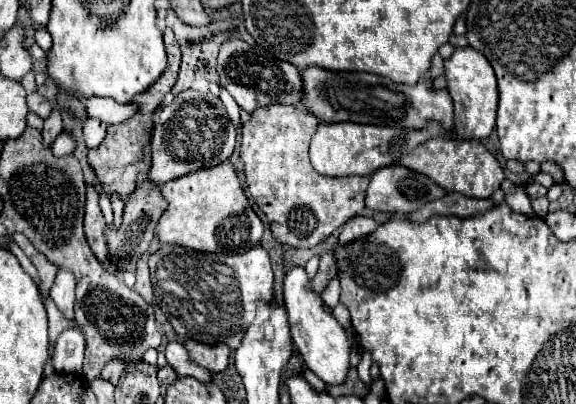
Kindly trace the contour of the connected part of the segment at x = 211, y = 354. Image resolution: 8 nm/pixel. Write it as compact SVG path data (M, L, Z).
M186 339L186 349L190 353L190 357L204 369L208 369L210 373L218 373L220 369L228 367L228 359L232 355L230 349L226 349L224 345L202 345L198 341L190 341Z

